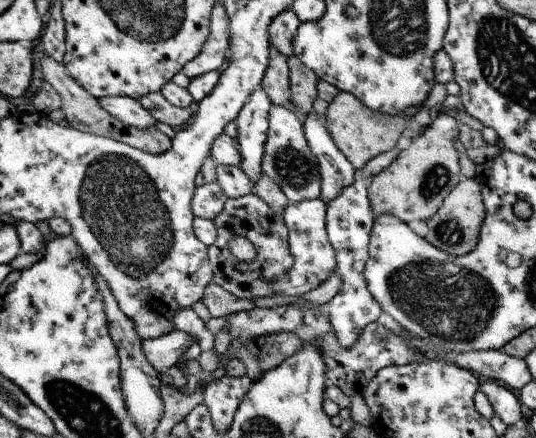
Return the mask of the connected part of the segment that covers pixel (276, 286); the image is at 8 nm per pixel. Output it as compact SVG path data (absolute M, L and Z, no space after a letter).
M319 197L297 203L289 202L283 209L282 216L288 229L288 244L294 262L288 273L280 275L270 284L270 288L275 295L304 295L319 287L336 268L334 249L331 247L325 227L326 204Z

